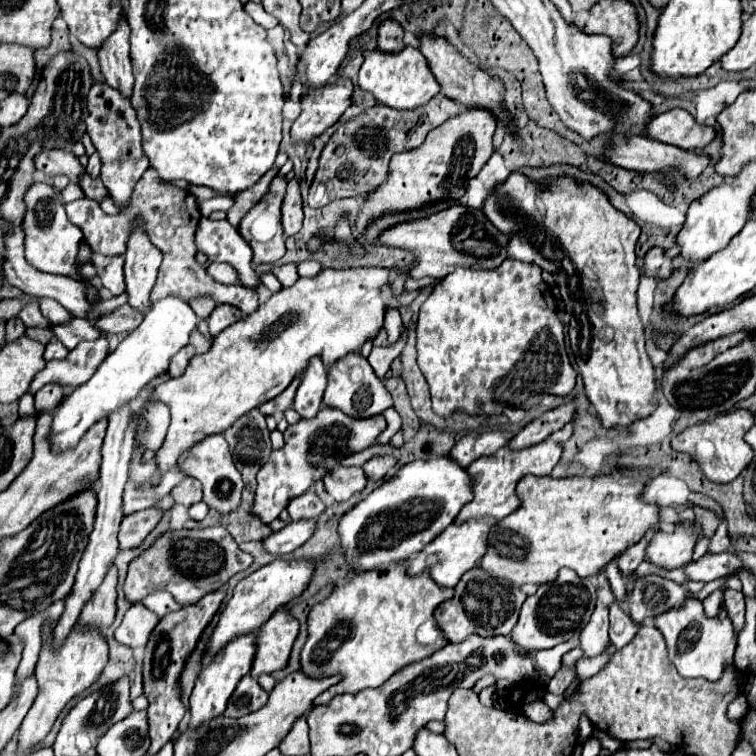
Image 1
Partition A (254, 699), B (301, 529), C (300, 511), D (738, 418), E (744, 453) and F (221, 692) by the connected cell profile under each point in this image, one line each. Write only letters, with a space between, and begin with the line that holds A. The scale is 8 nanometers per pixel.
A
B
C
D E
F

